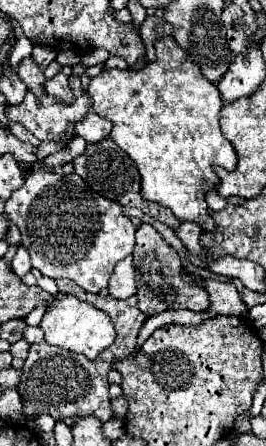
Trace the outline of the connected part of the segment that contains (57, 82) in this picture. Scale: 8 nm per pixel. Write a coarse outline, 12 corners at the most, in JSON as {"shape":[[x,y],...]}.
{"shape":[[62,71],[46,81],[46,93],[72,103],[72,89]]}

